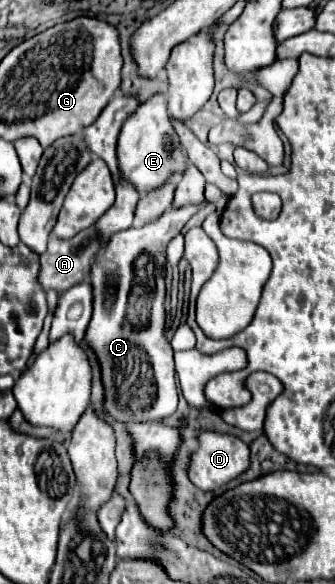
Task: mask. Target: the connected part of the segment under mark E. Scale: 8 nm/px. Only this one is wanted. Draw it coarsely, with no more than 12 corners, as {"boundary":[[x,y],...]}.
{"boundary":[[161,94],[125,120],[119,178],[157,190],[187,170]]}

